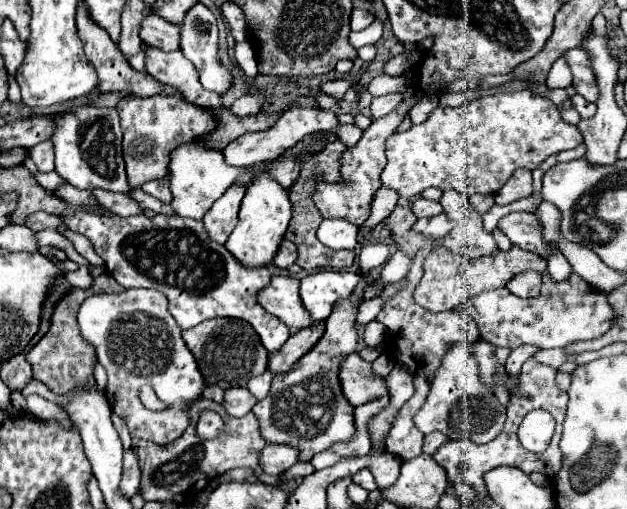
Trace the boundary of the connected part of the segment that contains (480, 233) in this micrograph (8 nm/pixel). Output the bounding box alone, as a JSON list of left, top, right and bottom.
[440,190,498,258]

